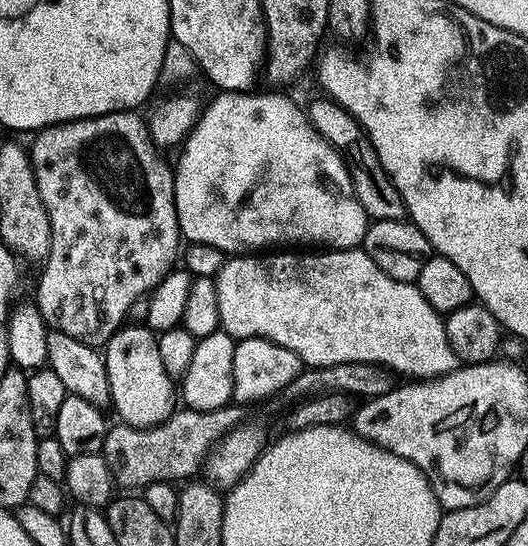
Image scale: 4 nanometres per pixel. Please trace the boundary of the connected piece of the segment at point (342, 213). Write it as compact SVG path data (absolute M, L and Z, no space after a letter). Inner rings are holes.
M219 91L218 97L201 109L198 123L186 137L186 153L174 168L174 201L181 239L206 243L225 254L254 254L275 246L294 246L290 244L307 244L310 250L359 247L368 217L354 193L343 153L319 134L303 105L301 108L278 92L258 91Z

